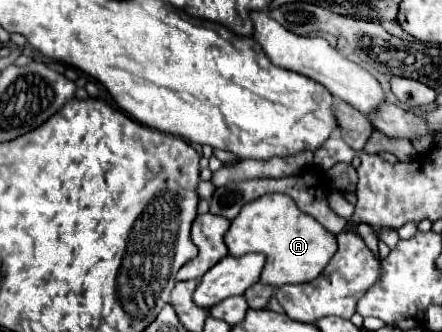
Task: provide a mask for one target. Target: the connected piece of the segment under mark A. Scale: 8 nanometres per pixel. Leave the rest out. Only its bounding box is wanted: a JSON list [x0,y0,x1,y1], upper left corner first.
[224,194,336,288]

